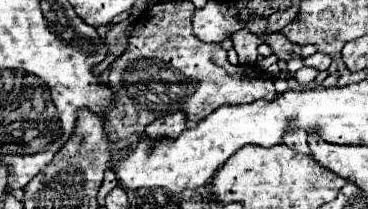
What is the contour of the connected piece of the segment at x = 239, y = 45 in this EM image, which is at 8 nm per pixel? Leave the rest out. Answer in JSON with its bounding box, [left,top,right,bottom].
[232,28,256,66]

